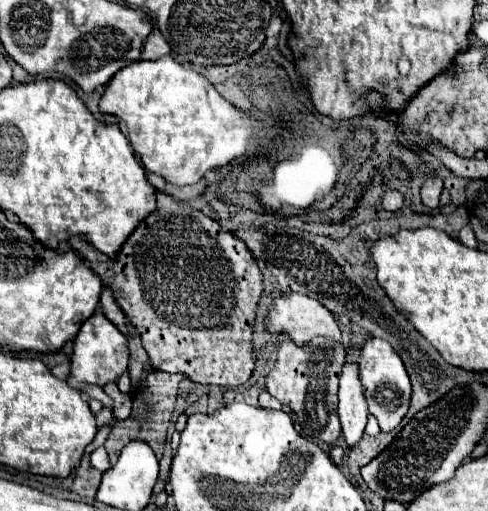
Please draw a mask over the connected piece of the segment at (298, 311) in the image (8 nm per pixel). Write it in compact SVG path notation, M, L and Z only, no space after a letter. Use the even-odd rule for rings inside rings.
M291 293L287 297L277 297L269 309L267 321L271 335L287 333L299 347L311 343L319 335L341 341L341 331L333 313L305 295Z

